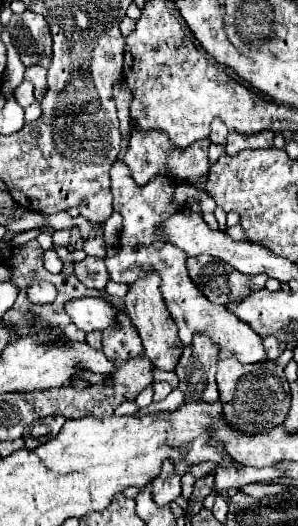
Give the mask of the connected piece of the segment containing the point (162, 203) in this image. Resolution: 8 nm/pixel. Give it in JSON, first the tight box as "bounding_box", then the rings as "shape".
{"bounding_box":[106,161,266,363],"shape":[[[116,161],[112,165],[110,179],[112,179],[114,211],[118,211],[124,221],[122,231],[120,231],[118,255],[112,259],[106,259],[110,279],[118,281],[118,283],[130,283],[130,281],[136,281],[142,275],[142,271],[148,271],[150,267],[156,269],[162,279],[160,291],[164,295],[164,301],[168,305],[172,319],[178,325],[178,335],[184,345],[190,345],[194,339],[194,333],[200,333],[200,335],[210,337],[212,343],[220,351],[230,351],[232,357],[238,359],[240,363],[266,361],[266,351],[262,347],[262,339],[254,333],[254,329],[250,329],[250,325],[246,325],[238,317],[230,315],[230,311],[226,311],[222,305],[208,301],[196,289],[196,285],[190,281],[186,265],[184,265],[188,255],[182,253],[178,247],[172,247],[168,241],[158,241],[154,237],[154,225],[158,221],[164,221],[170,211],[174,211],[174,213],[178,211],[170,203],[176,185],[166,179],[154,179],[140,187],[134,183],[134,179],[130,177],[130,171],[126,169],[126,165],[122,165],[122,161]]]}

